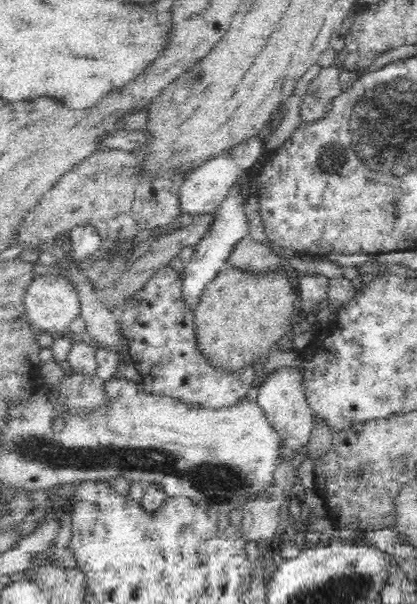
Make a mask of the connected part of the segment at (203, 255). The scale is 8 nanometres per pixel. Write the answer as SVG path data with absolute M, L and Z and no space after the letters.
M237 182L232 191L225 197L224 203L222 203L213 214L213 221L206 231L206 235L197 243L194 247L195 252L185 269L182 269L184 274L184 287L182 287L182 293L184 294L185 301L187 303L198 303L202 291L206 288L206 285L210 283L219 271L228 267L226 259L228 255L232 253L232 249L236 246L236 243L240 239L248 236L249 221L244 212L243 196L241 195L240 183Z

